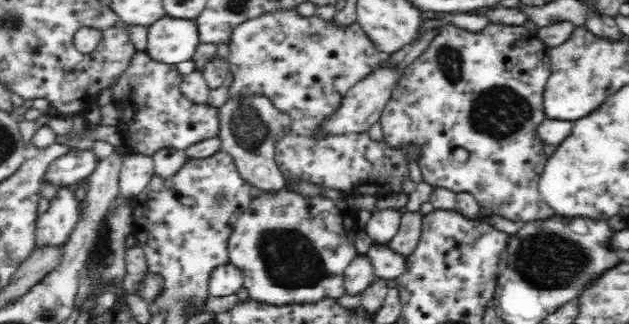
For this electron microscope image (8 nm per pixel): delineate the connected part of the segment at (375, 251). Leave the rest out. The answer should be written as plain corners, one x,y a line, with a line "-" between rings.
374,243
366,255
370,258
376,278
384,280
397,279
408,267
408,258
396,254
386,244

